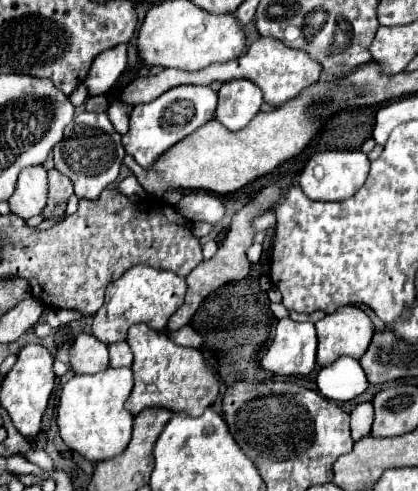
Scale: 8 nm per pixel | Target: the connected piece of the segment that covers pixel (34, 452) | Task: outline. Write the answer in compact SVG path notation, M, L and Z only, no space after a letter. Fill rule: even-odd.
M31 447L29 451L19 453L19 455L29 455L31 463L35 463L35 465L39 465L39 467L43 467L43 469L53 469L53 461L51 461L51 457L49 457L43 449L35 449L35 447Z

